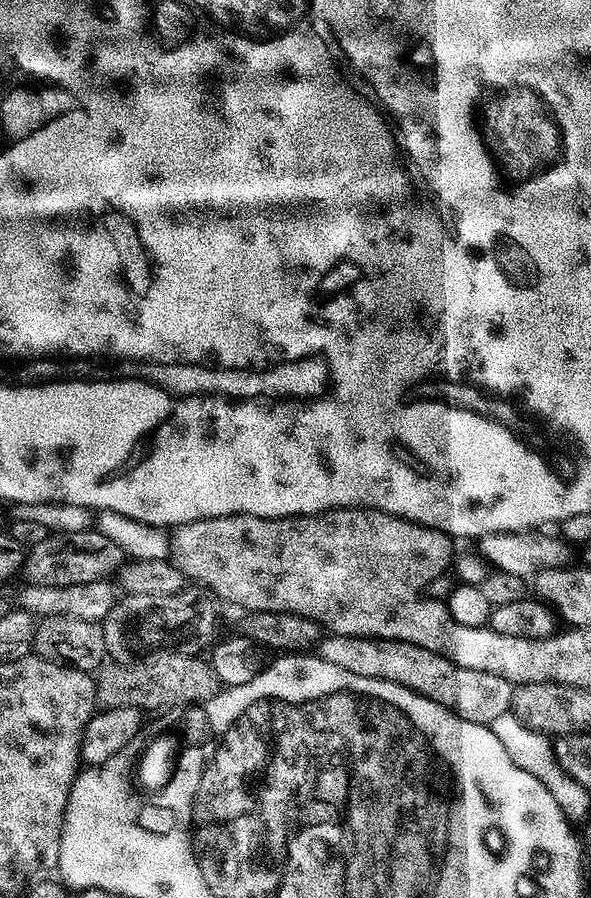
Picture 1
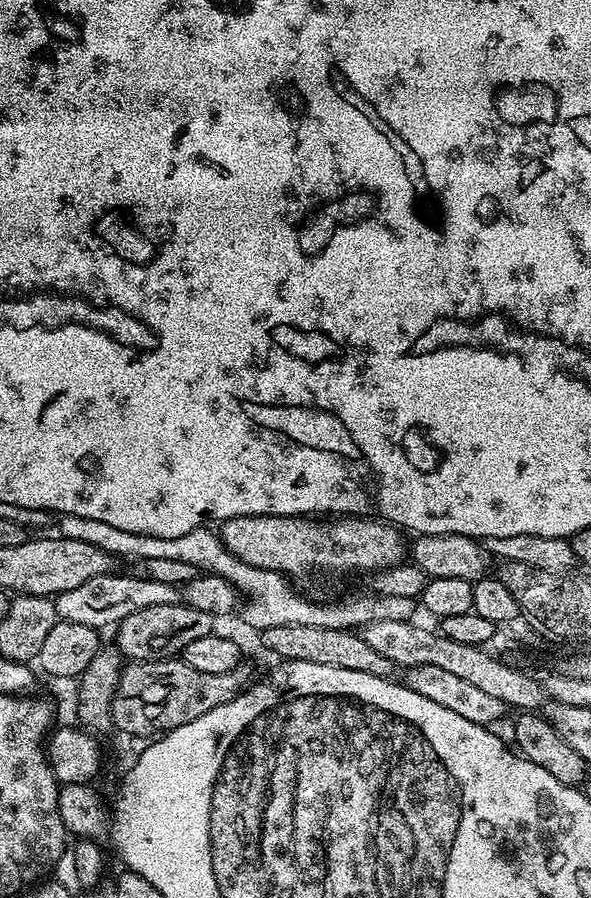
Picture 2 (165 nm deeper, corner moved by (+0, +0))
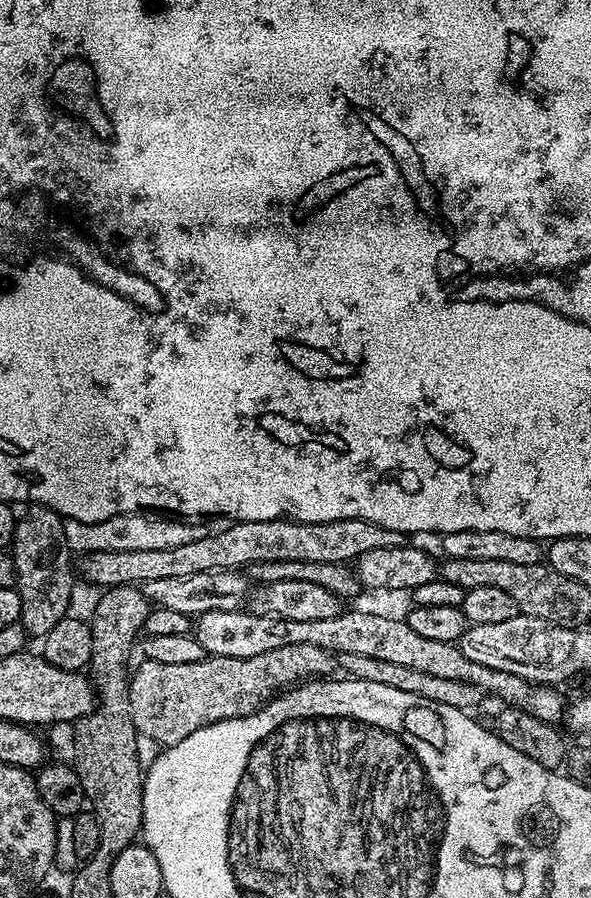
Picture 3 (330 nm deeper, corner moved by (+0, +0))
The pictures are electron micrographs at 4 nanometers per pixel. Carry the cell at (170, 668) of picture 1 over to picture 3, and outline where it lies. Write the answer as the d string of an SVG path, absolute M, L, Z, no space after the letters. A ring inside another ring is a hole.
M299 644L266 650L266 654L254 654L254 658L205 655L198 662L141 659L139 663L128 685L134 726L143 739L145 736L159 746L167 746L190 738L194 730L202 730L204 726L254 714L269 700L301 682L331 677L334 656L318 646Z

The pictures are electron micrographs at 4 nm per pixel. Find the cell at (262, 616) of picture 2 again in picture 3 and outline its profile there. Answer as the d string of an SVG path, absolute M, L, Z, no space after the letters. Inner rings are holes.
M121 514L93 524L65 519L64 533L69 549L76 554L118 550L170 550L174 546L186 546L186 542L194 542L205 536L206 528L202 525L200 522L185 522L180 518L157 518L152 514Z

